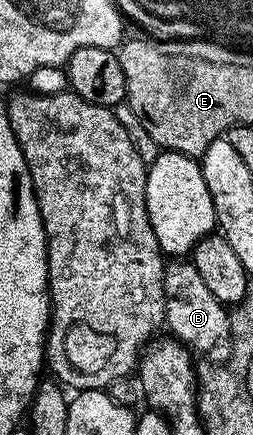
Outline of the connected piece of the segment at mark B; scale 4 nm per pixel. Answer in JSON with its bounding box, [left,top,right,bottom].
[164,260,230,352]

